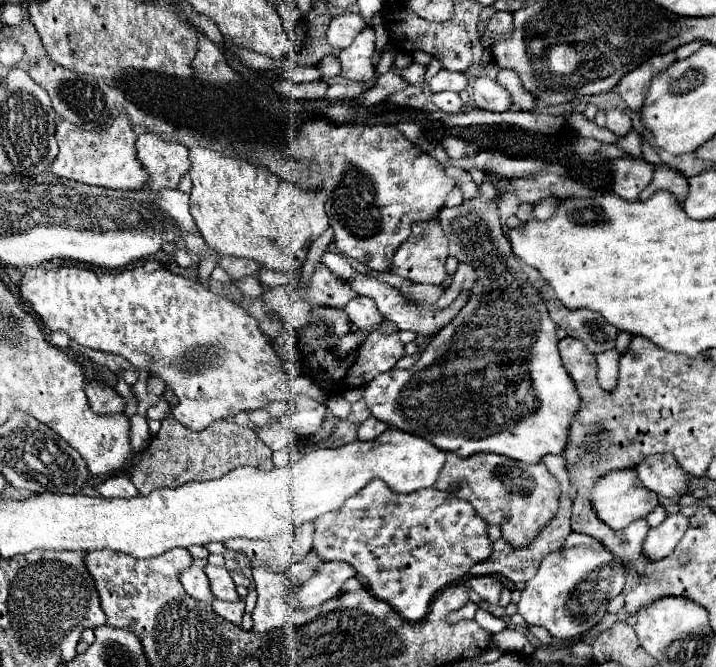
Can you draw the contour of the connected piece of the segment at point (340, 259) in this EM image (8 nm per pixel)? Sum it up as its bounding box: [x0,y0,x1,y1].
[323,251,469,337]

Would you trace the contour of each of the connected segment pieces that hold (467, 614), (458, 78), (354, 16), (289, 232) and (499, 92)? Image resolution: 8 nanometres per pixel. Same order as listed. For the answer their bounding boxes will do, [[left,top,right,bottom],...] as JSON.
[[453,601,477,621],[429,69,467,93],[327,11,365,49],[189,147,329,273],[473,77,511,111]]

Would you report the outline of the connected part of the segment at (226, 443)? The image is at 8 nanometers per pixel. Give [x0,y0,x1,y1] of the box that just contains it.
[131,410,271,495]

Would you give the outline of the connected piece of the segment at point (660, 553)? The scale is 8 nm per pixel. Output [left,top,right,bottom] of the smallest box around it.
[643,515,689,561]

